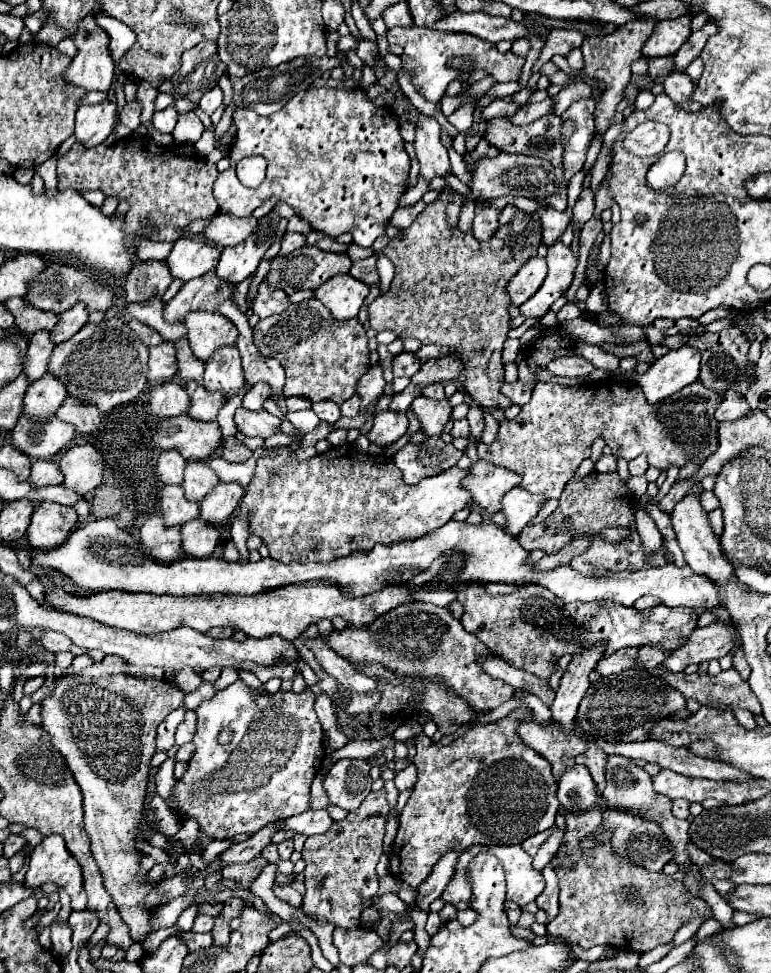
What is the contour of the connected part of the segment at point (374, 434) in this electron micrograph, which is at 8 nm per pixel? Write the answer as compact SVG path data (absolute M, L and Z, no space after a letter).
M388 409L388 411L378 411L374 415L372 429L366 433L366 437L370 443L378 447L386 447L396 439L400 439L402 435L406 435L406 431L408 431L406 413L396 413Z

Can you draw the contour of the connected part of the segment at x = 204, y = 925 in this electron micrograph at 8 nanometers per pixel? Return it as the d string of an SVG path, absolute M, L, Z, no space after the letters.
M198 914L198 917L196 917L194 921L192 931L196 933L209 932L214 927L214 921L215 921L214 917L204 915L204 914Z

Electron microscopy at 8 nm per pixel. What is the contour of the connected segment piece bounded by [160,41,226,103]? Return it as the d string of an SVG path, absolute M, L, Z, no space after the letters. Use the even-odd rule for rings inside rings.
M202 41L184 53L178 75L164 81L160 93L170 93L174 99L184 97L198 103L202 93L214 87L224 73L226 65L218 57L216 41Z

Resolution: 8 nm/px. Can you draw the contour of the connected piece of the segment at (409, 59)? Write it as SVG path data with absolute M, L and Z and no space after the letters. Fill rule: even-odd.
M412 25L412 27L394 27L388 31L388 35L392 35L392 39L388 37L388 41L396 39L394 43L404 47L402 67L408 73L412 73L412 83L416 91L432 103L438 103L442 99L450 81L458 79L458 75L472 73L476 69L484 69L498 82L518 81L522 75L524 57L518 57L512 51L500 53L494 43L470 37L466 33L438 33L438 29ZM392 33L396 33L396 37Z

